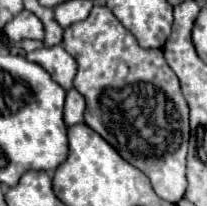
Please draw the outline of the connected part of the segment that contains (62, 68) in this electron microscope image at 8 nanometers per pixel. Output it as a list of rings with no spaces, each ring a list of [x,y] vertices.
[[[61,44],[51,46],[51,48],[33,50],[27,54],[27,60],[43,66],[51,74],[51,78],[57,84],[61,84],[65,90],[73,88],[73,78],[77,74],[77,62]]]

